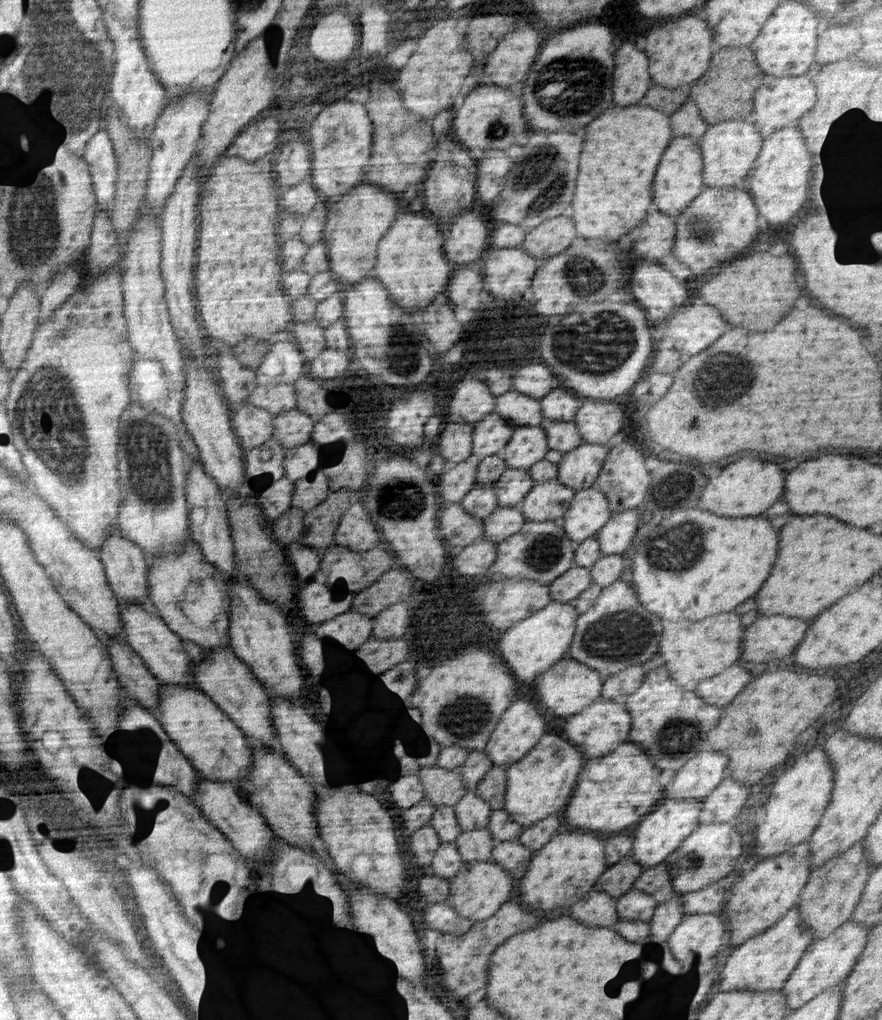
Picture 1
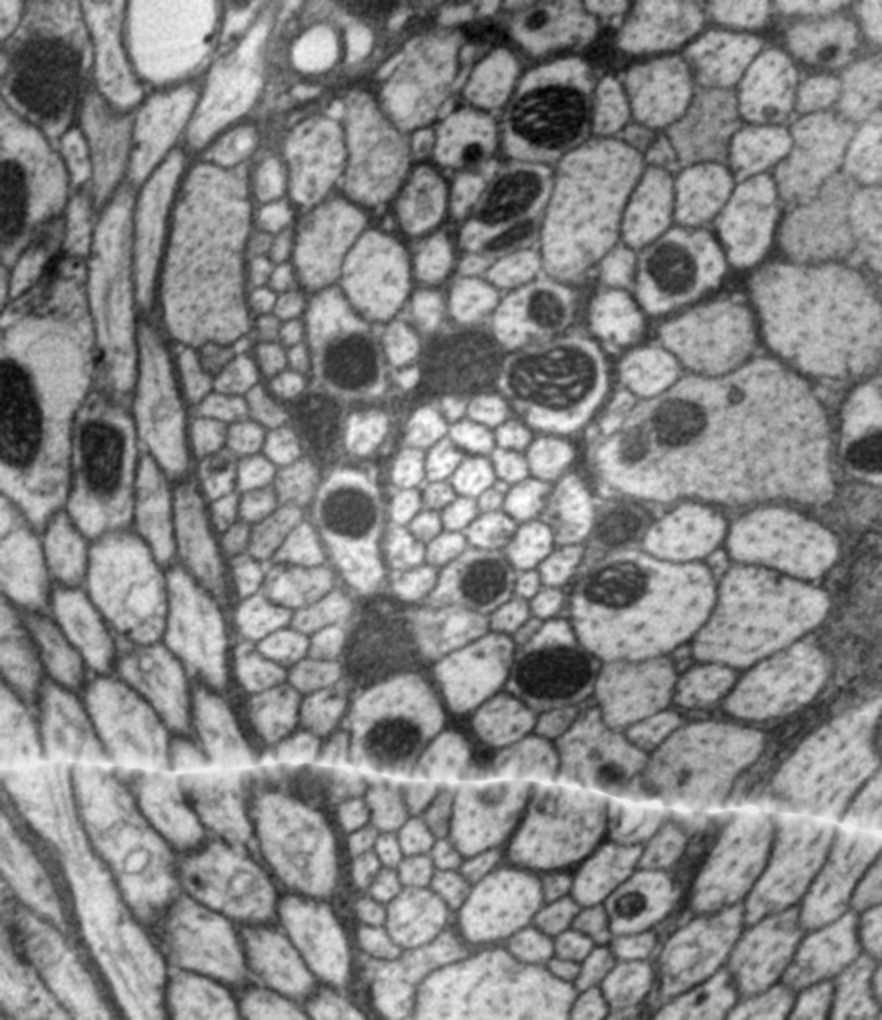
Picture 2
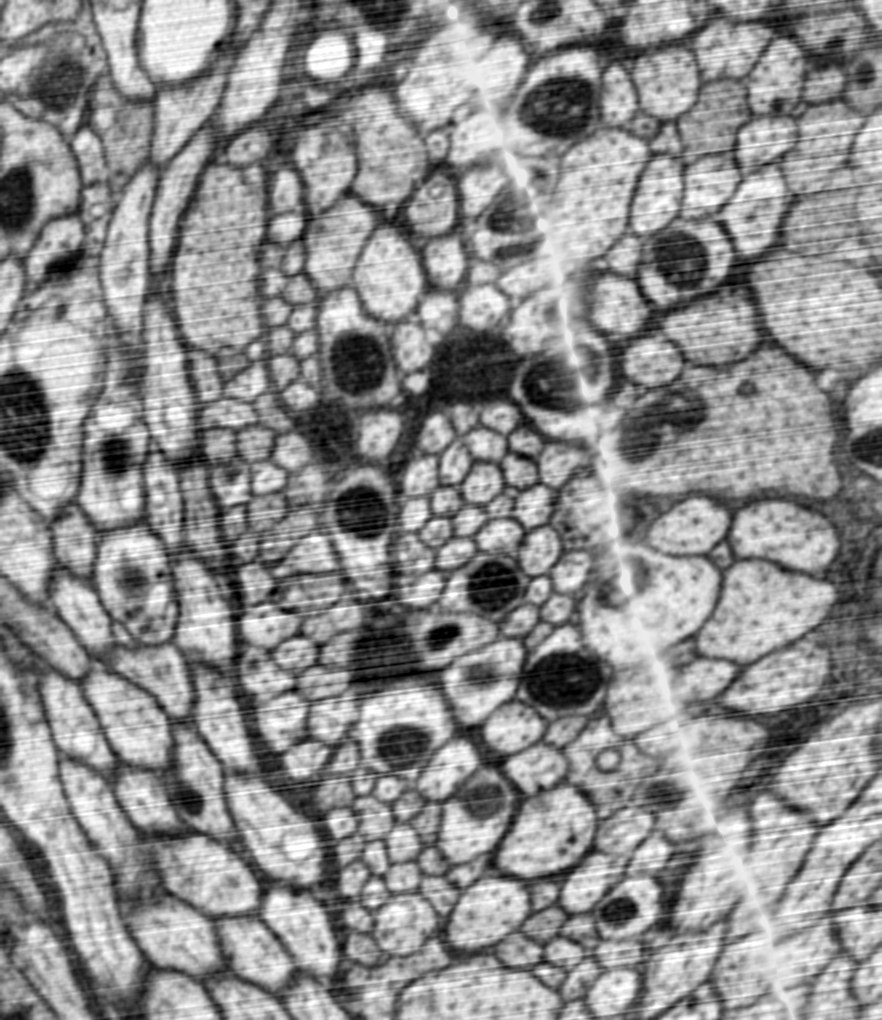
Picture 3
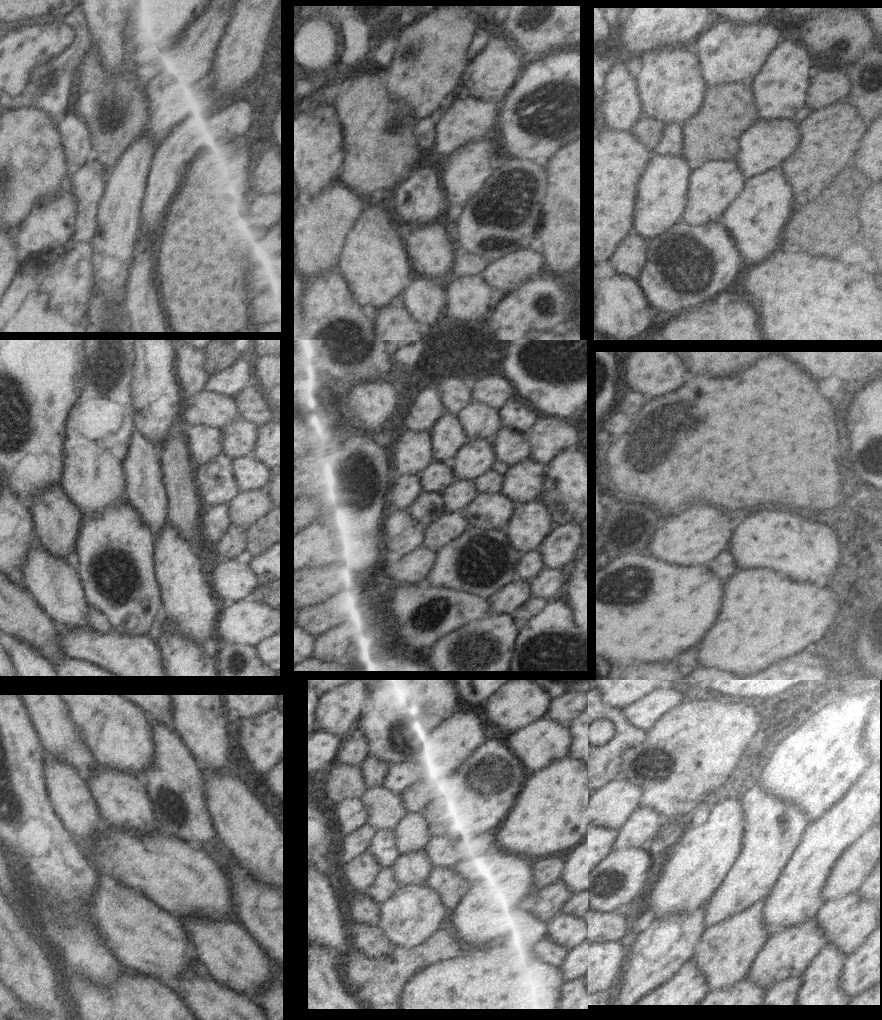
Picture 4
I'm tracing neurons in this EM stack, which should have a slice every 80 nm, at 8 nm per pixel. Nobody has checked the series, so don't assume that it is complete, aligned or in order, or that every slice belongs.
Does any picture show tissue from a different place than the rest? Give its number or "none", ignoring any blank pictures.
none

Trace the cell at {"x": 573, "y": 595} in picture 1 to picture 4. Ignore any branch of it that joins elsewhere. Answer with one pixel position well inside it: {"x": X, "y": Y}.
{"x": 512, "y": 597}

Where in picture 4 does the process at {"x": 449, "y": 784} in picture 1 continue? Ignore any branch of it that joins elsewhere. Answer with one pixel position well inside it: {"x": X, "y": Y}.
{"x": 385, "y": 809}

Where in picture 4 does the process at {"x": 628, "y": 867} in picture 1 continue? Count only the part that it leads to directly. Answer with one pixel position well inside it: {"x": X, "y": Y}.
{"x": 546, "y": 903}

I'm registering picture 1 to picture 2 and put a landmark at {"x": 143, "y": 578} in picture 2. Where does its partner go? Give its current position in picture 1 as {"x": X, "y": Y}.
{"x": 199, "y": 573}

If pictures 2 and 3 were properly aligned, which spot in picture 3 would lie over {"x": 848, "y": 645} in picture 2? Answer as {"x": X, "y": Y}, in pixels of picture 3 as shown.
{"x": 856, "y": 639}

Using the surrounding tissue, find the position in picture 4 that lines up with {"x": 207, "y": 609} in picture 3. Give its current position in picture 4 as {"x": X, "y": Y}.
{"x": 193, "y": 605}

